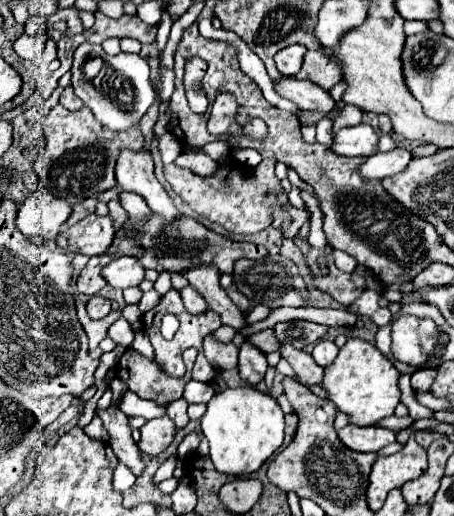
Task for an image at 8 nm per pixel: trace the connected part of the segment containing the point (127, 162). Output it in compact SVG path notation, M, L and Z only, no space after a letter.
M123 150L119 154L115 172L117 172L117 184L127 192L135 192L135 194L143 196L145 202L149 204L149 208L153 212L157 212L163 222L171 222L171 220L177 220L179 216L183 216L175 208L175 204L169 198L169 194L165 192L165 188L155 178L153 158L149 152L141 150L135 154L131 150Z

